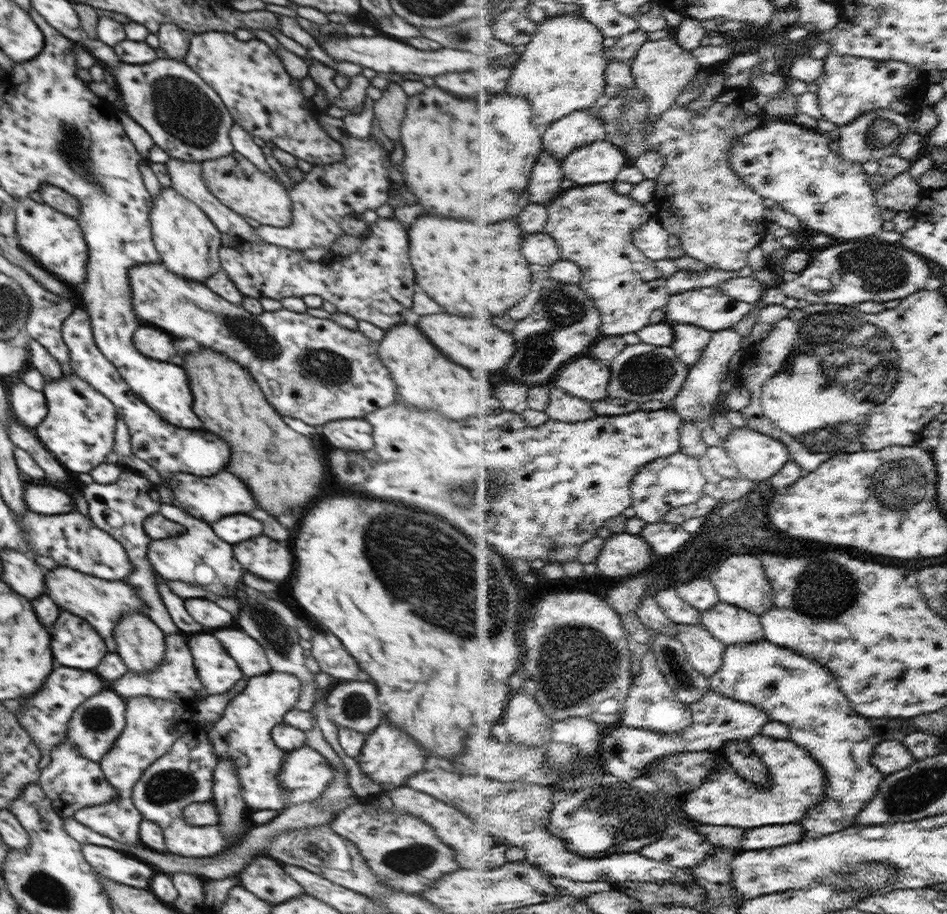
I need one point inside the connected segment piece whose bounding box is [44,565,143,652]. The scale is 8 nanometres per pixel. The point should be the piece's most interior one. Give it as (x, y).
(100, 602)

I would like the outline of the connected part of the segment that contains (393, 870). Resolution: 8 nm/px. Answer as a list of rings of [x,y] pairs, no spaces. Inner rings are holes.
[[[354,802],[337,813],[330,825],[335,833],[357,846],[367,867],[380,882],[398,892],[424,892],[442,874],[460,869],[454,849],[444,844],[429,824],[405,812],[381,811],[374,804]]]

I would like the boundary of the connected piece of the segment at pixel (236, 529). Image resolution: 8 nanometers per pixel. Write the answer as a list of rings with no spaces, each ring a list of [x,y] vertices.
[[[244,514],[222,518],[220,522],[214,522],[212,528],[218,534],[218,538],[222,538],[228,544],[238,544],[262,534],[262,524],[256,518]]]

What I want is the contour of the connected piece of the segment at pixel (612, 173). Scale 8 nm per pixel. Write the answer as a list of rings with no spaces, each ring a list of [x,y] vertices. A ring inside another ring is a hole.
[[[610,140],[581,146],[563,161],[563,167],[568,179],[577,185],[599,185],[601,182],[615,182],[626,166],[628,154],[621,146]]]

